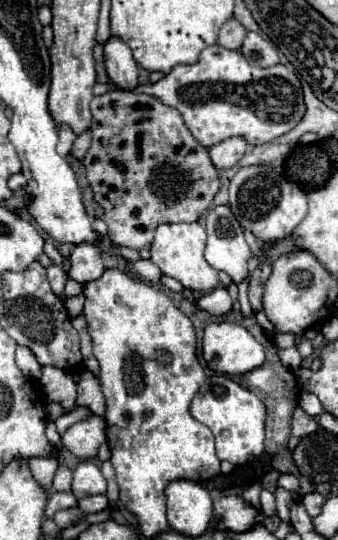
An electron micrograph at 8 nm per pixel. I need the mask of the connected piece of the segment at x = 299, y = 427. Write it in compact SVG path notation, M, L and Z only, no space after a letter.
M295 407L293 425L291 425L291 449L301 441L301 437L315 433L319 427L321 427L321 425L319 425L317 417L311 417L311 415L307 415L301 407Z

